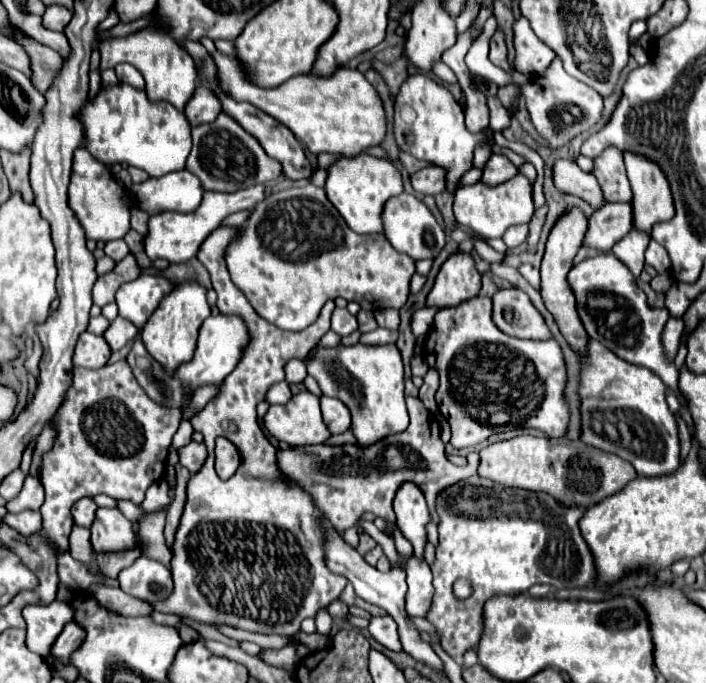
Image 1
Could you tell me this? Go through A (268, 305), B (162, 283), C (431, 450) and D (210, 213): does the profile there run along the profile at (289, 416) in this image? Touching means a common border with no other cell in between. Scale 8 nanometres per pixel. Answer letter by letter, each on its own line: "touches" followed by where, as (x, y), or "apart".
A: apart
B: apart
C: touches (308, 445)
D: apart

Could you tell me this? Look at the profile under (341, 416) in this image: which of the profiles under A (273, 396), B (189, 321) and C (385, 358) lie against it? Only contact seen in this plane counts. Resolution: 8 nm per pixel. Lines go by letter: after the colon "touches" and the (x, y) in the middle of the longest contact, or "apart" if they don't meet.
A: apart
B: apart
C: touches (344, 404)

